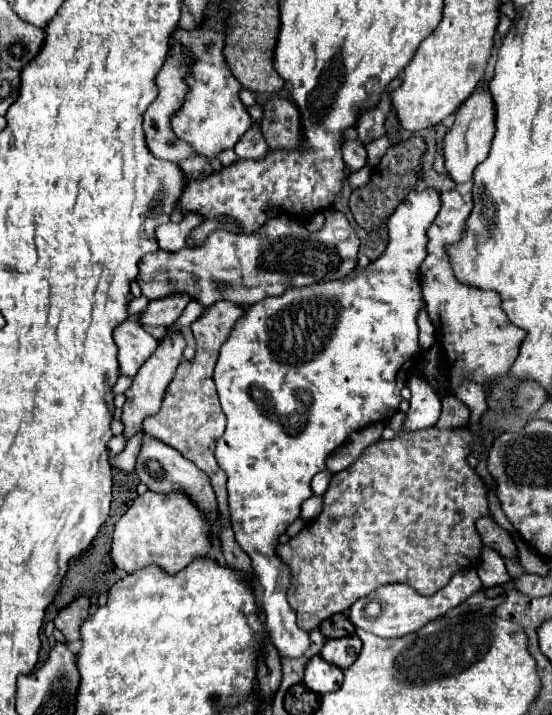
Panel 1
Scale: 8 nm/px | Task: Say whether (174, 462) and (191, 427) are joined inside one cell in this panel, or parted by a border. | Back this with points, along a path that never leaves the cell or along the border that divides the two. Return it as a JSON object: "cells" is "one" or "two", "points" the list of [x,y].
{"cells":"two","points":[[156,437],[156,439],[166,443],[167,446],[179,451],[201,470]]}

